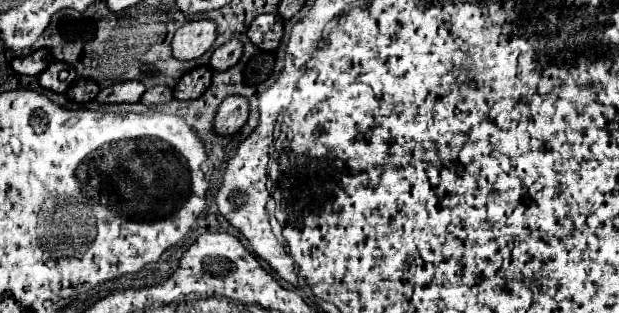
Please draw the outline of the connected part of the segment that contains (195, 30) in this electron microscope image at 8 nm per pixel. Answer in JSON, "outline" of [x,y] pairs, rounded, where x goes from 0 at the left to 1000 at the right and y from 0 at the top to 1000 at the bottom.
{"outline":[[[307,67],[291,86],[278,125],[281,188],[310,195],[330,176],[349,125],[349,80],[342,67]]]}

